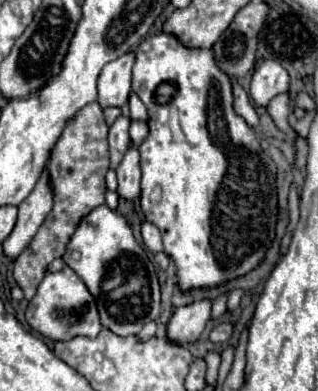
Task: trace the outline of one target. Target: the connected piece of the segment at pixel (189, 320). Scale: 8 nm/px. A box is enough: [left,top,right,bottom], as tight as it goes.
[167,299,213,343]

